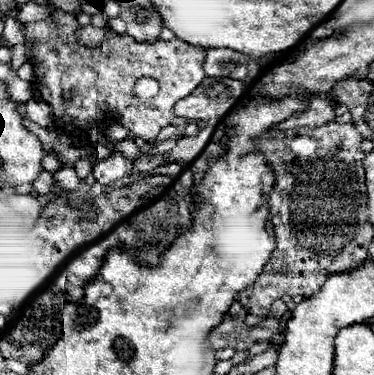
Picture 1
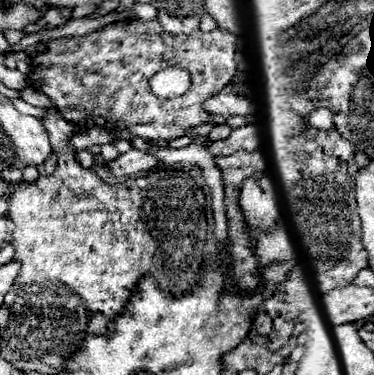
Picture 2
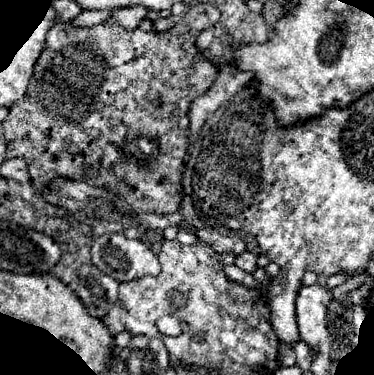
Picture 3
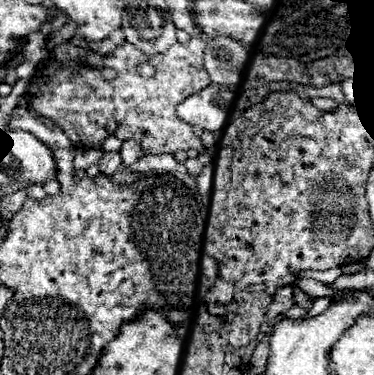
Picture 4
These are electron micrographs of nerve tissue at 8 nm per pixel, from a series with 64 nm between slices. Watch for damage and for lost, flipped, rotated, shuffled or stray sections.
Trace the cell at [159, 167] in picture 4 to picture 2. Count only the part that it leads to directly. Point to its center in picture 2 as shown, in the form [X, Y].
[126, 165]

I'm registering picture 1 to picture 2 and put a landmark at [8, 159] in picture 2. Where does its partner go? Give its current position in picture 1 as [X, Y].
[1, 179]

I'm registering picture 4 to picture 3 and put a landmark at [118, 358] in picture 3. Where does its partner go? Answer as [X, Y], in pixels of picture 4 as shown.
[173, 17]

